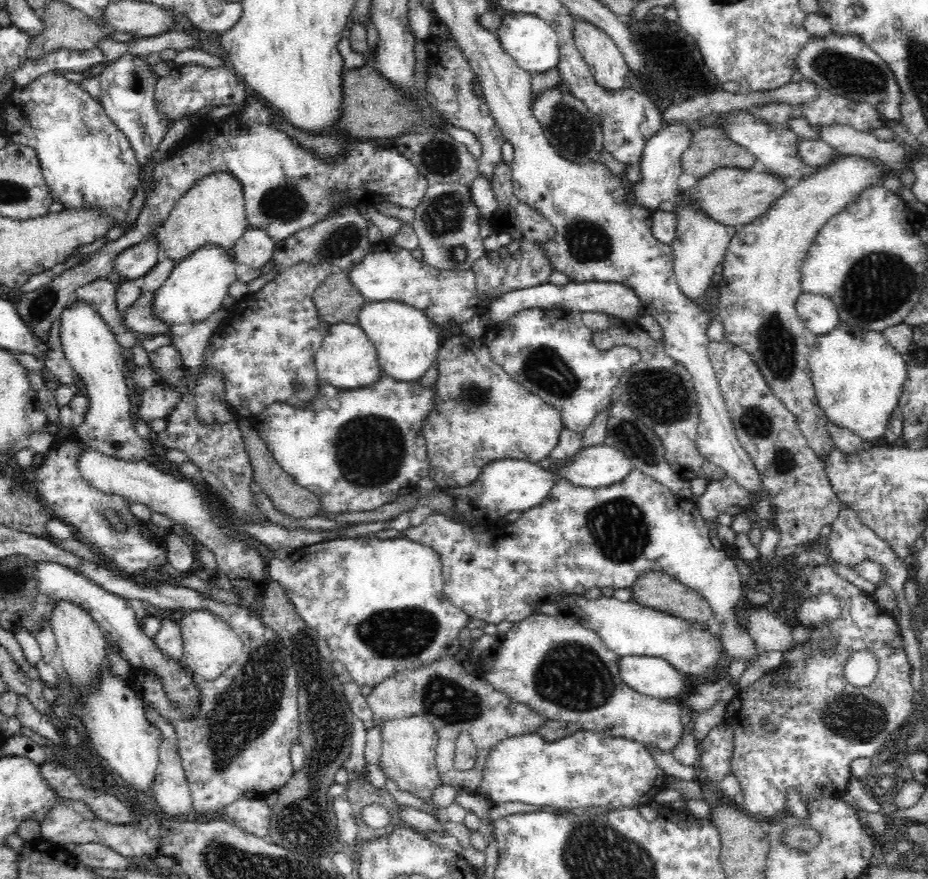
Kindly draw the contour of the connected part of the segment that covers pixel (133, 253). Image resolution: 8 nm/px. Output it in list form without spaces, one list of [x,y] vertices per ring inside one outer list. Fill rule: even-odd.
[[[156,236],[123,250],[118,258],[114,258],[114,268],[111,271],[130,280],[143,278],[158,262],[159,242],[159,237]]]

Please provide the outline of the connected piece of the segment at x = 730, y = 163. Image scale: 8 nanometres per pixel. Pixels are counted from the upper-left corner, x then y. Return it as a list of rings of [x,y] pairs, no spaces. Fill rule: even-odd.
[[[706,125],[693,134],[689,147],[681,154],[681,167],[684,174],[699,179],[716,169],[757,169],[759,165],[757,158],[746,147],[729,138],[729,134]]]

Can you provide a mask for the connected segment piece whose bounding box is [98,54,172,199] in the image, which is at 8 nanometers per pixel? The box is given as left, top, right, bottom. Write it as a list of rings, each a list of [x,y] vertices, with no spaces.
[[[122,54],[116,60],[106,61],[104,70],[99,74],[101,93],[98,100],[103,104],[110,120],[129,138],[133,146],[139,166],[139,180],[144,183],[146,199],[151,194],[152,174],[159,169],[150,163],[150,158],[158,150],[160,142],[164,140],[172,121],[166,120],[162,113],[155,108],[154,90],[157,83],[157,74],[153,67],[142,56]]]

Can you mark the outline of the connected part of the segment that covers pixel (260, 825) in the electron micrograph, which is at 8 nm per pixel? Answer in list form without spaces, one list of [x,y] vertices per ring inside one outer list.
[[[242,798],[242,800],[236,800],[224,809],[224,814],[246,833],[267,838],[272,813],[271,807],[266,804],[265,799]]]

